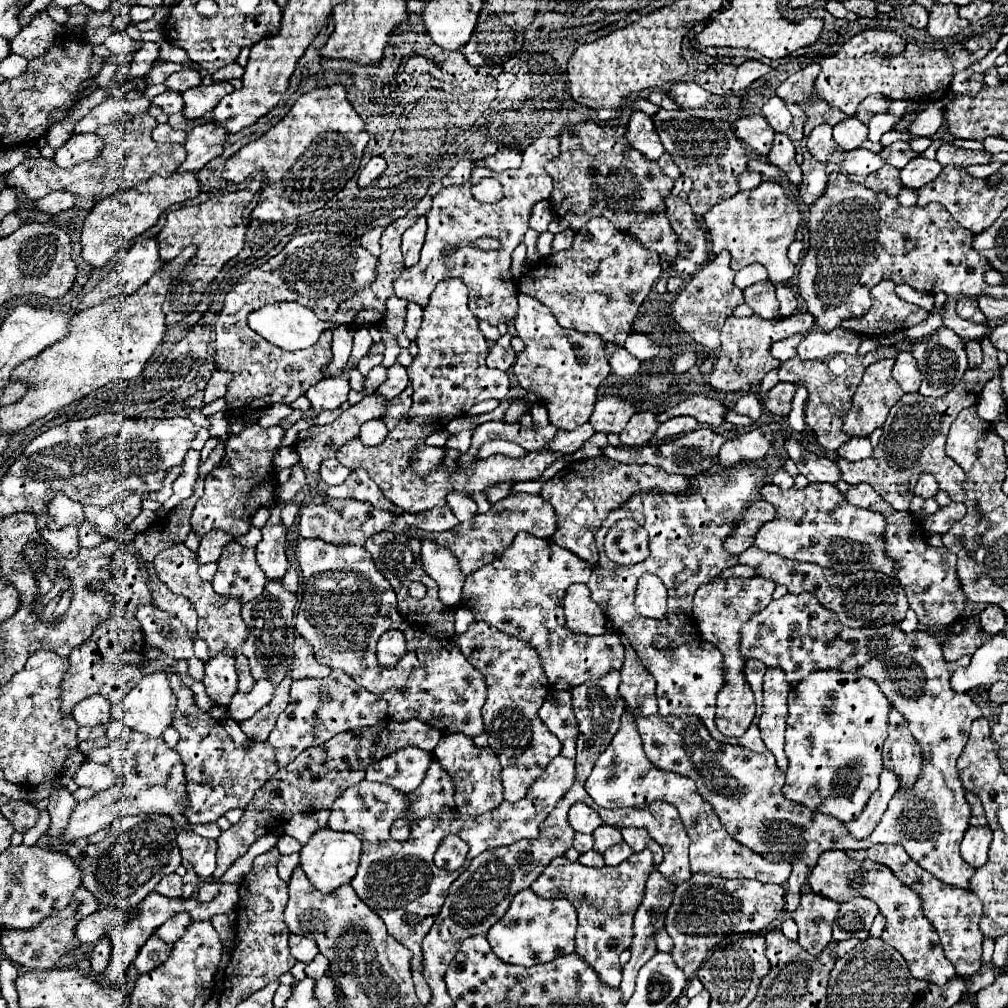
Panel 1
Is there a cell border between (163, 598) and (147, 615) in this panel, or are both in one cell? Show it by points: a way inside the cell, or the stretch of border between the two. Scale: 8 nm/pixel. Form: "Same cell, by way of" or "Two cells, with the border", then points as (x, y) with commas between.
Two cells, with the border (151, 603), (156, 608), (164, 610), (164, 612), (175, 616), (180, 622), (183, 622), (189, 637), (193, 641)

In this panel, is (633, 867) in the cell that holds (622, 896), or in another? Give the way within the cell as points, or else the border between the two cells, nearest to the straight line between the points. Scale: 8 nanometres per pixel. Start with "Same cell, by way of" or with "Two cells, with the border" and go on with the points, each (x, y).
Same cell, by way of (629, 889)

